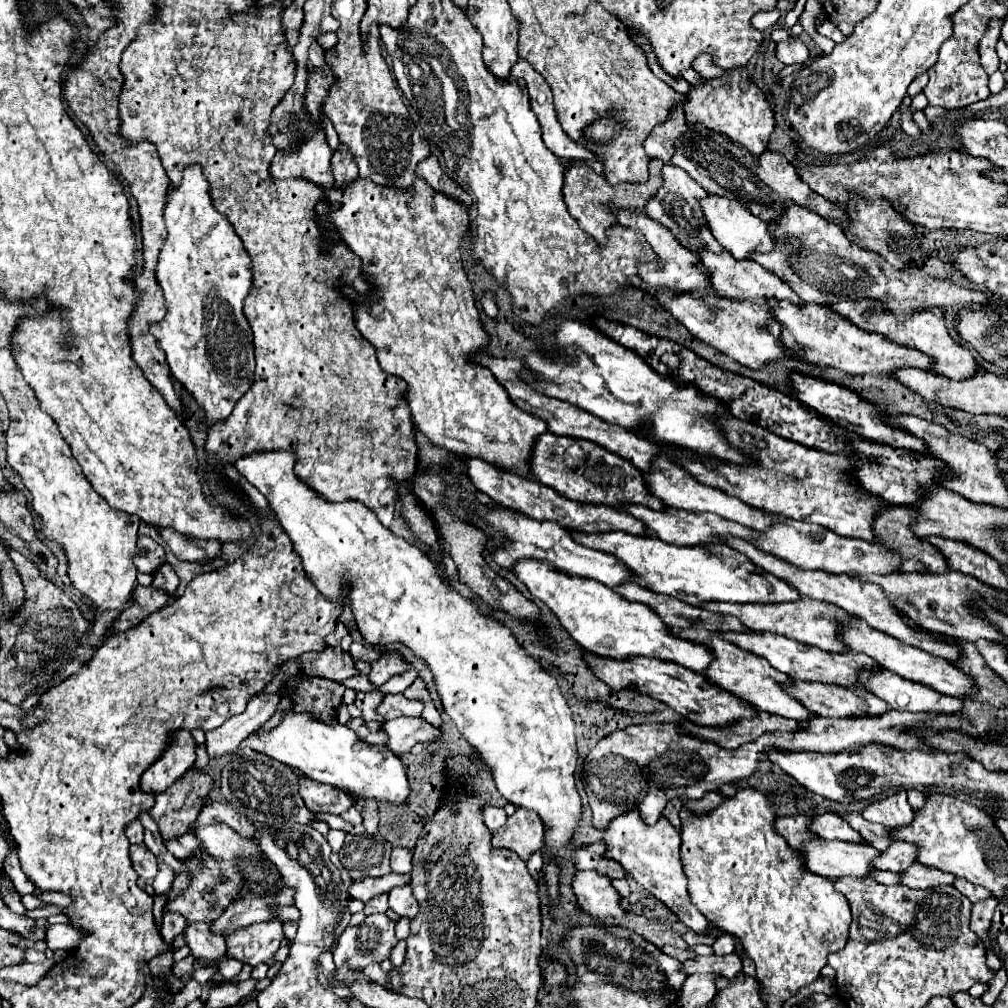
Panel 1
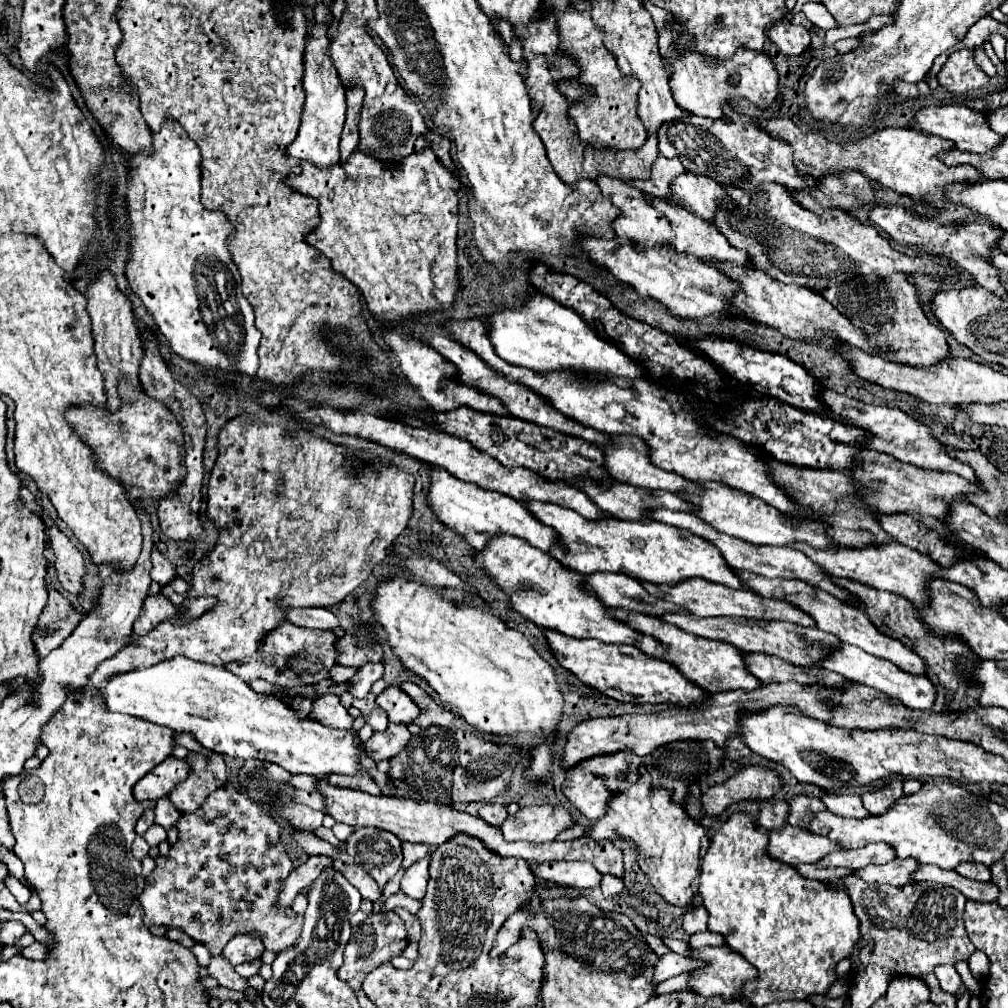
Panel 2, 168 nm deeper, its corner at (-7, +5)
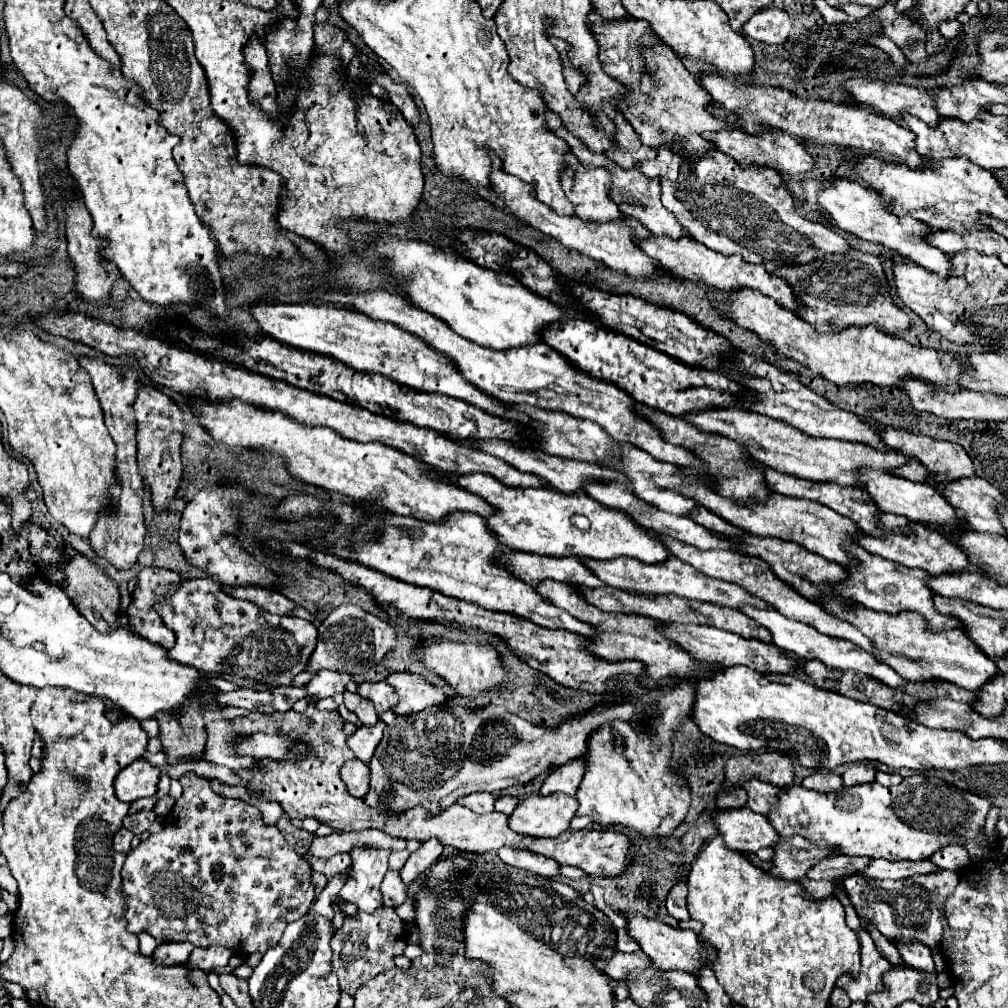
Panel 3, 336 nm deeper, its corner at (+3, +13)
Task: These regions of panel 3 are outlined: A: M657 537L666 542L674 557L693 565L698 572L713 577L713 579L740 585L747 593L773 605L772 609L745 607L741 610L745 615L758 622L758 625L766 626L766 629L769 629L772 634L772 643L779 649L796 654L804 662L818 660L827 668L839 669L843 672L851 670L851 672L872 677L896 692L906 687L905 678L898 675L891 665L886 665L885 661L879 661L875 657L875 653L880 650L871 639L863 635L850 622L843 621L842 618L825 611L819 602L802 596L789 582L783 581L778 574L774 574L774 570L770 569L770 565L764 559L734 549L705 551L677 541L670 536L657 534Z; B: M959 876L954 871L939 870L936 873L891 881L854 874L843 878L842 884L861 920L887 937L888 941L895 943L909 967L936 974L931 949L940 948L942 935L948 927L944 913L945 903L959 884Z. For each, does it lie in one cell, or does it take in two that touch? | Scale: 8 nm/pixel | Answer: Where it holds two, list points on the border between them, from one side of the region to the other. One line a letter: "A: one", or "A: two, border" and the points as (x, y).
A: two, border (773, 609), (830, 636), (851, 640), (874, 654)
B: two, border (896, 944), (922, 943), (930, 949)

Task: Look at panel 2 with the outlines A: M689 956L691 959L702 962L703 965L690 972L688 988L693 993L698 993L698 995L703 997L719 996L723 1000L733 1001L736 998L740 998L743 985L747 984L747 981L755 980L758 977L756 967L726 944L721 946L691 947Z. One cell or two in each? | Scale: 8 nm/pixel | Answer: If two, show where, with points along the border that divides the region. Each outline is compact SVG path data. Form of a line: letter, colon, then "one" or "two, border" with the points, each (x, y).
A: one

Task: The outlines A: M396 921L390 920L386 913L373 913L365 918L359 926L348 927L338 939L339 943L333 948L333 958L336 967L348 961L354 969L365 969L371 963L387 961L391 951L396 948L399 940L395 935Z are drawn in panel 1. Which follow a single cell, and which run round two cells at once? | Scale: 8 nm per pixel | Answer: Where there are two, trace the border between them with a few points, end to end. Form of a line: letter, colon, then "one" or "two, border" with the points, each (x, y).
A: one

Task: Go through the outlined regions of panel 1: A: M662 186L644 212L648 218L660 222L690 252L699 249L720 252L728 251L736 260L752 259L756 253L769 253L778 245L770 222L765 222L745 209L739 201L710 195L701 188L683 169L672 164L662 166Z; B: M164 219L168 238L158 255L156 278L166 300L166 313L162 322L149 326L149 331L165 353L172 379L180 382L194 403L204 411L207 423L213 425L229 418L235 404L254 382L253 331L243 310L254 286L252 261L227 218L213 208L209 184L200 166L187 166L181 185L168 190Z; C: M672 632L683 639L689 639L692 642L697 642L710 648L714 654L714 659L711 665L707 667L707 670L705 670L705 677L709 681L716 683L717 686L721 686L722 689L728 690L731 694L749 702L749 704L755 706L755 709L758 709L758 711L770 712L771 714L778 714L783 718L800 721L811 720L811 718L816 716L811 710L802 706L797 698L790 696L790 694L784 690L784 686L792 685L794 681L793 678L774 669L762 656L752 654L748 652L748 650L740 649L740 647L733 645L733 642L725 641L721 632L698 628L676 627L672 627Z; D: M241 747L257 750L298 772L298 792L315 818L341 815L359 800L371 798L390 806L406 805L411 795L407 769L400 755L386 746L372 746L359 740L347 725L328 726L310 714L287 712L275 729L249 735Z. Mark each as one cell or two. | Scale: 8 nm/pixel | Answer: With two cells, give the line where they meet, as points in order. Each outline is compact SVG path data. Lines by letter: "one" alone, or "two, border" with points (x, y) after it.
A: two, border (709, 195), (700, 200), (701, 211), (704, 214), (705, 223), (710, 232), (724, 250)
B: one
C: one
D: two, border (298, 773), (301, 772), (316, 781), (342, 789), (352, 798), (354, 803)

